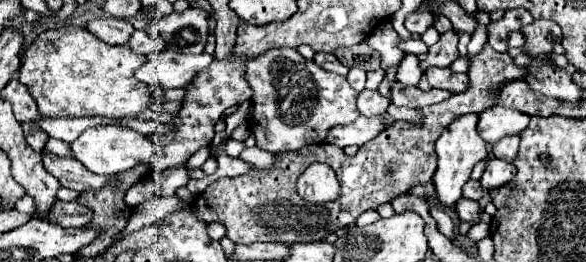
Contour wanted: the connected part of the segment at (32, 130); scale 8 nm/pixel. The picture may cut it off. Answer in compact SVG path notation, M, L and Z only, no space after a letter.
M25 121L25 123L23 123L23 131L27 143L29 143L35 151L39 151L39 149L47 143L47 139L49 139L49 135L47 135L45 131L41 131L35 121Z

